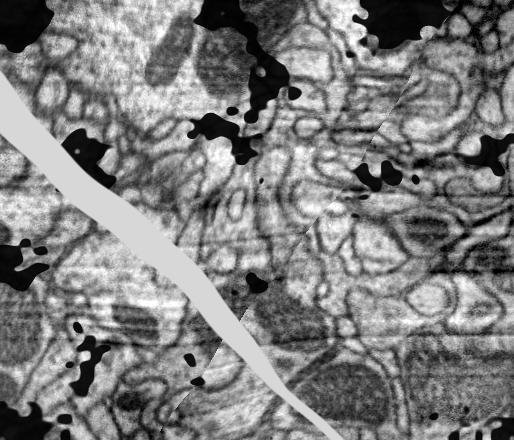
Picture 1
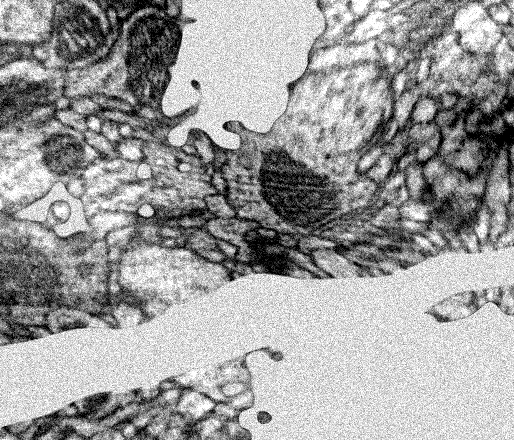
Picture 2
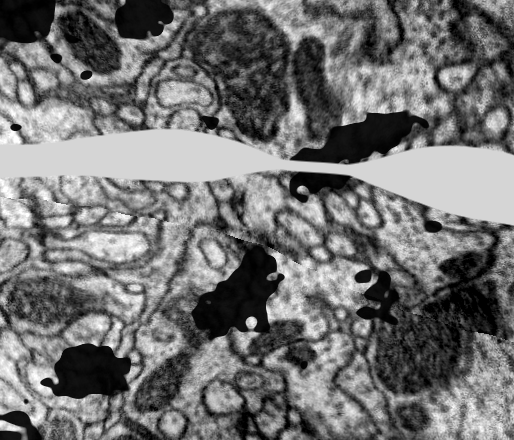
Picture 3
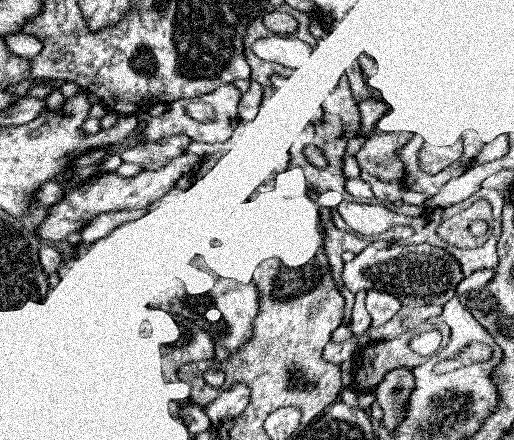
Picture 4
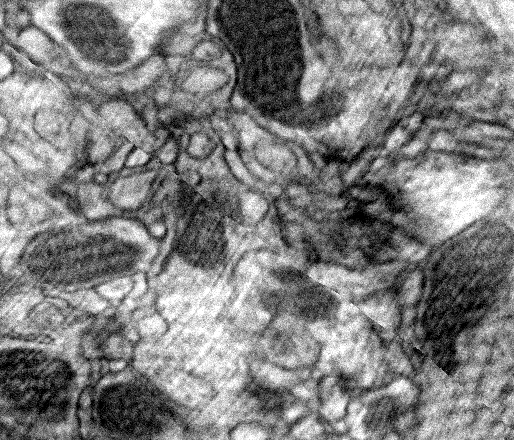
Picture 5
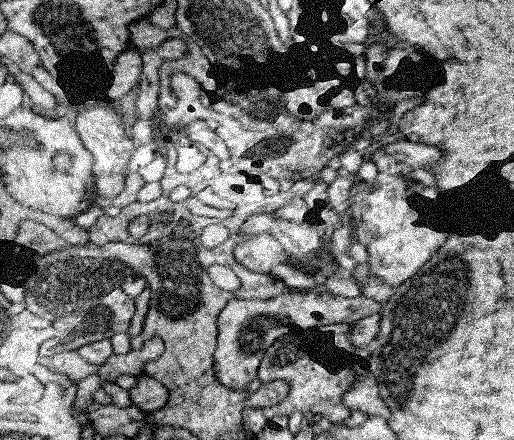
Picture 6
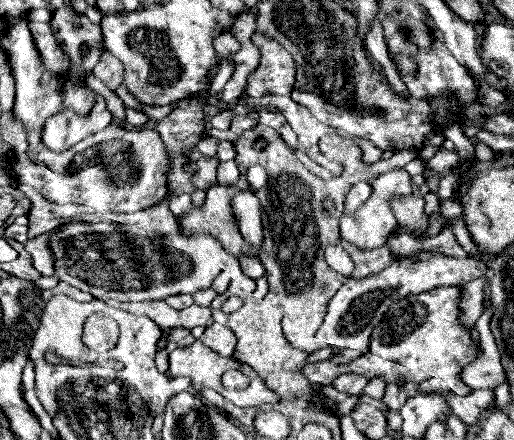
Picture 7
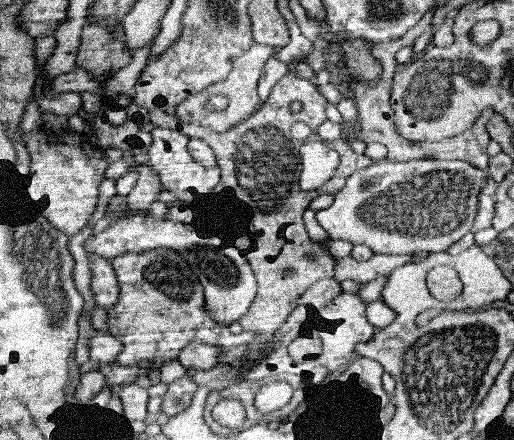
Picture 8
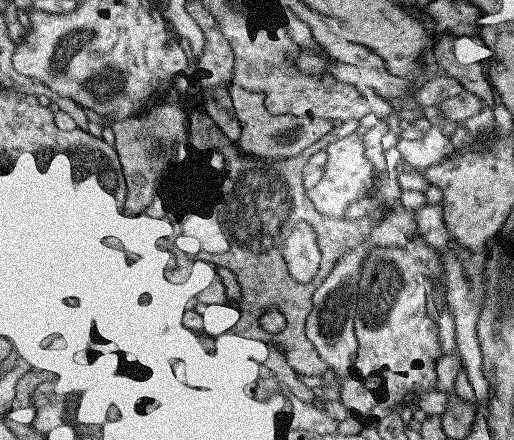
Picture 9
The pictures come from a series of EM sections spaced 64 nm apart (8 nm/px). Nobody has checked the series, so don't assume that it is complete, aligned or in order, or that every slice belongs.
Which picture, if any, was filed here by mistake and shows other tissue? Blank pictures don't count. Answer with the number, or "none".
2

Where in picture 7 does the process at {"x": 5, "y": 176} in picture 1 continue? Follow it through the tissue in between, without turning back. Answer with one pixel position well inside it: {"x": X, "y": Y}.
{"x": 496, "y": 143}

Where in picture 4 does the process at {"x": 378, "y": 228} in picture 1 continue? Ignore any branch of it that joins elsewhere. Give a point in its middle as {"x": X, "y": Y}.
{"x": 382, "y": 309}

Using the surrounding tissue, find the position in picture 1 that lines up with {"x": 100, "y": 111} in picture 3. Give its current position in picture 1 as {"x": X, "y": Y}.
{"x": 393, "y": 93}

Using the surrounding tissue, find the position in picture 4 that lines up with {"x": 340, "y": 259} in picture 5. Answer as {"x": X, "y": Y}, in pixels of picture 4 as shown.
{"x": 120, "y": 220}

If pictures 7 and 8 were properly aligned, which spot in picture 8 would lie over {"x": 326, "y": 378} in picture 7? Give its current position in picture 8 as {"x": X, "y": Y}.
{"x": 215, "y": 349}

